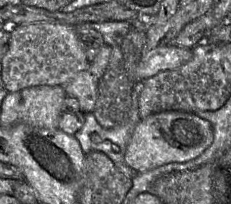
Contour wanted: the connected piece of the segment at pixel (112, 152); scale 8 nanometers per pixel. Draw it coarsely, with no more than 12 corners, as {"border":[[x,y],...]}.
{"border":[[138,87],[132,90],[129,119],[106,129],[92,113],[73,136],[85,155],[105,154],[129,178],[138,174],[124,159],[141,120]]}

